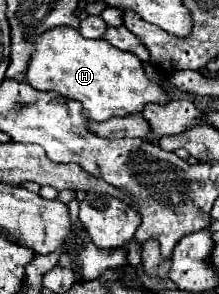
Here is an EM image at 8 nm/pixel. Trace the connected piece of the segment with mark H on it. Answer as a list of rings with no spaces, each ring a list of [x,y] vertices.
[[[55,27],[41,35],[35,43],[35,53],[31,57],[29,69],[27,69],[27,83],[37,91],[55,91],[63,95],[65,99],[75,99],[83,105],[83,111],[93,121],[107,121],[111,117],[127,117],[133,113],[143,113],[143,107],[149,103],[169,103],[169,93],[155,81],[151,81],[143,69],[143,63],[139,57],[119,51],[117,47],[111,47],[103,39],[85,39],[77,29],[71,27]]]

